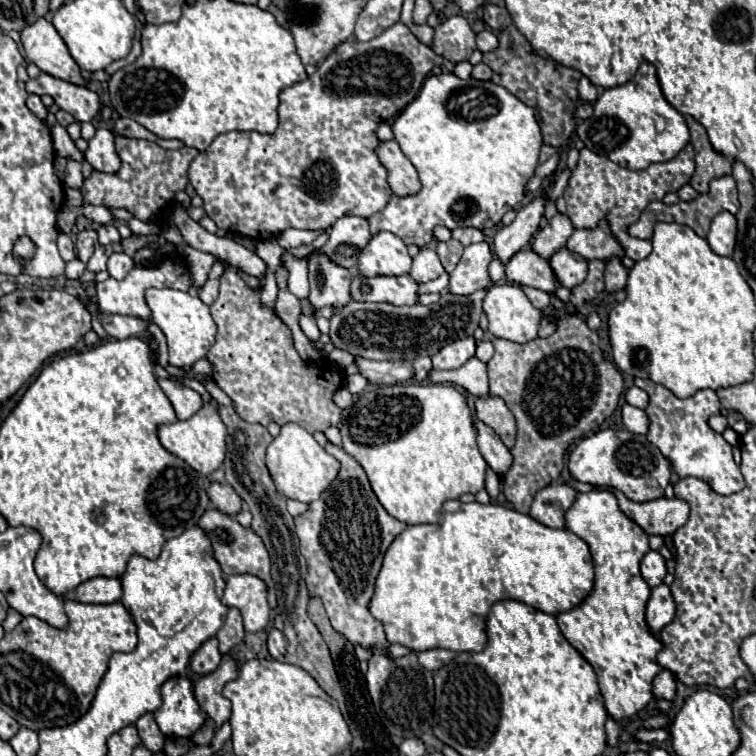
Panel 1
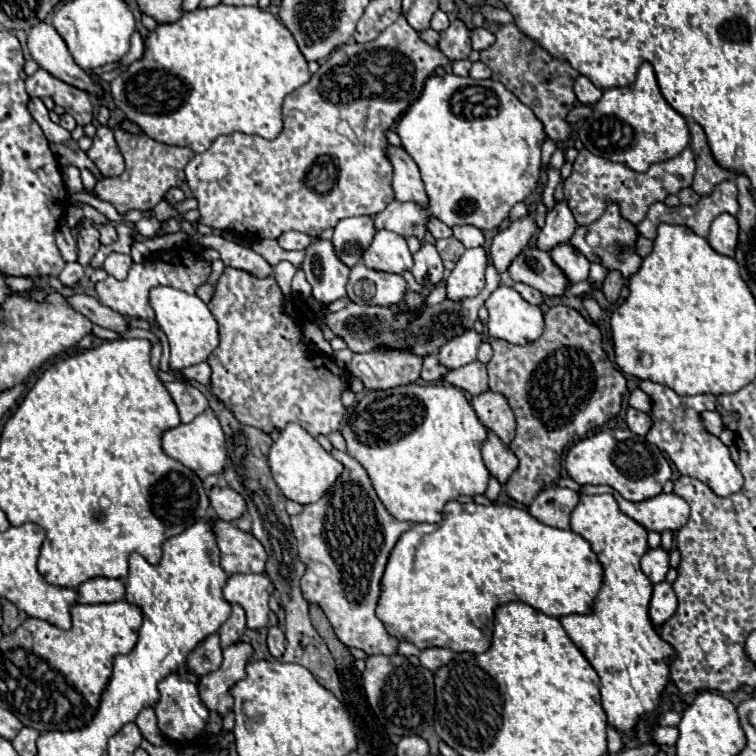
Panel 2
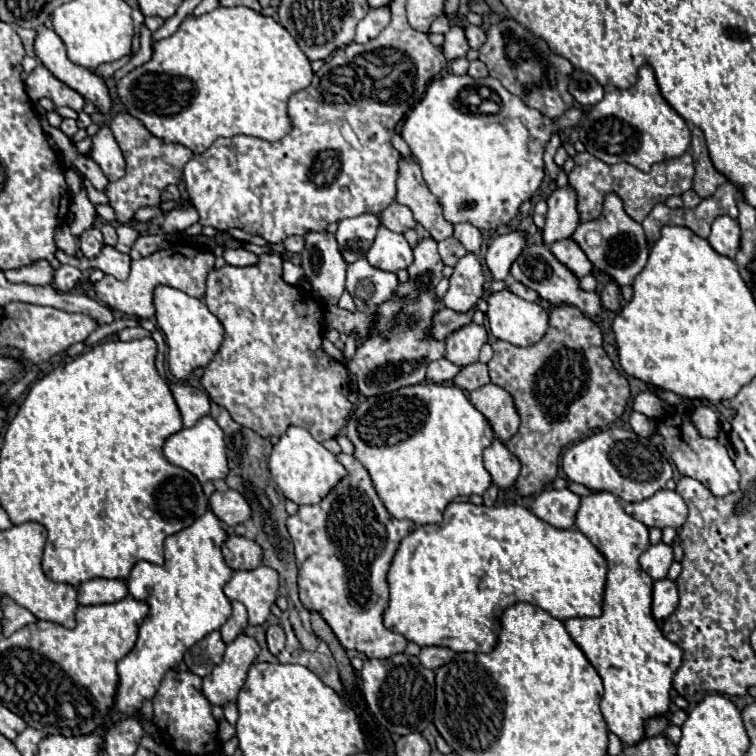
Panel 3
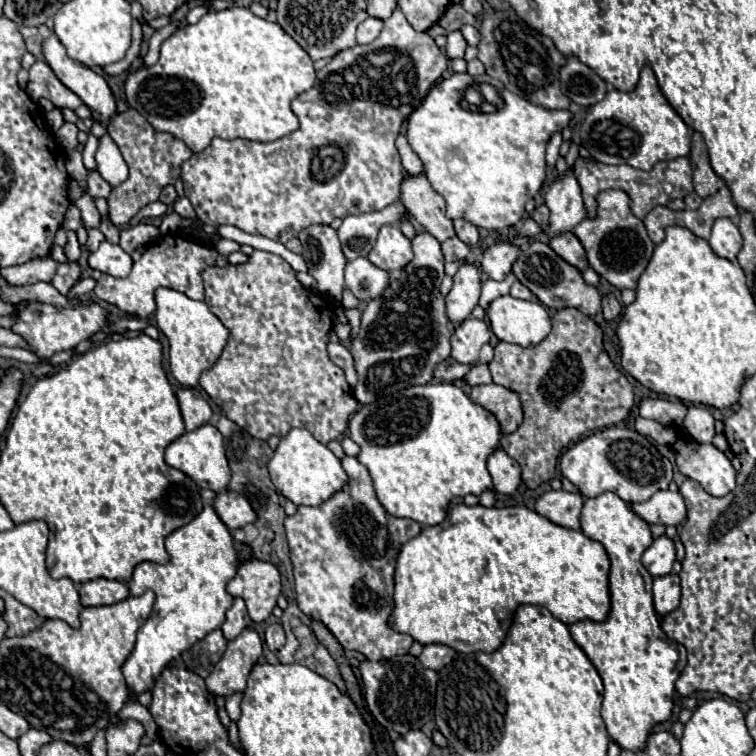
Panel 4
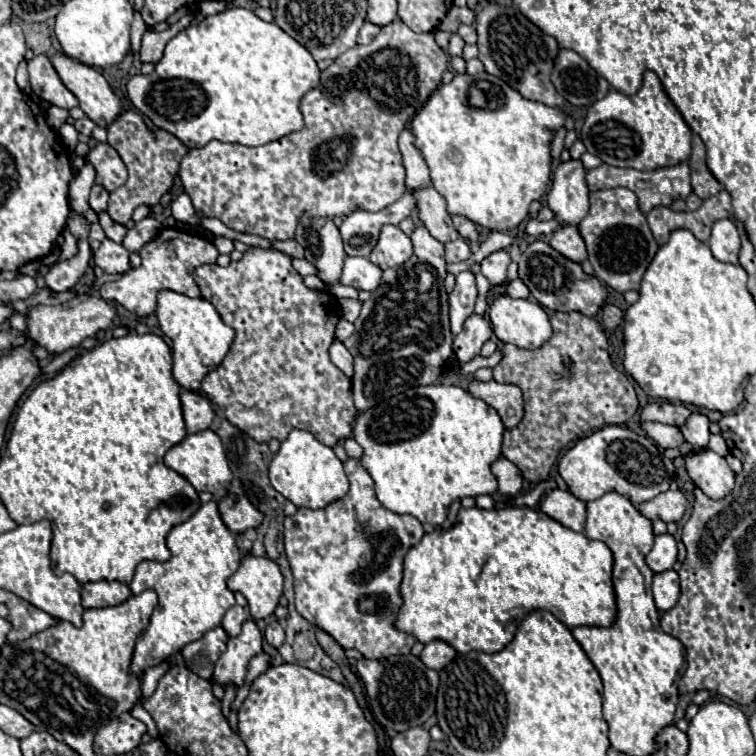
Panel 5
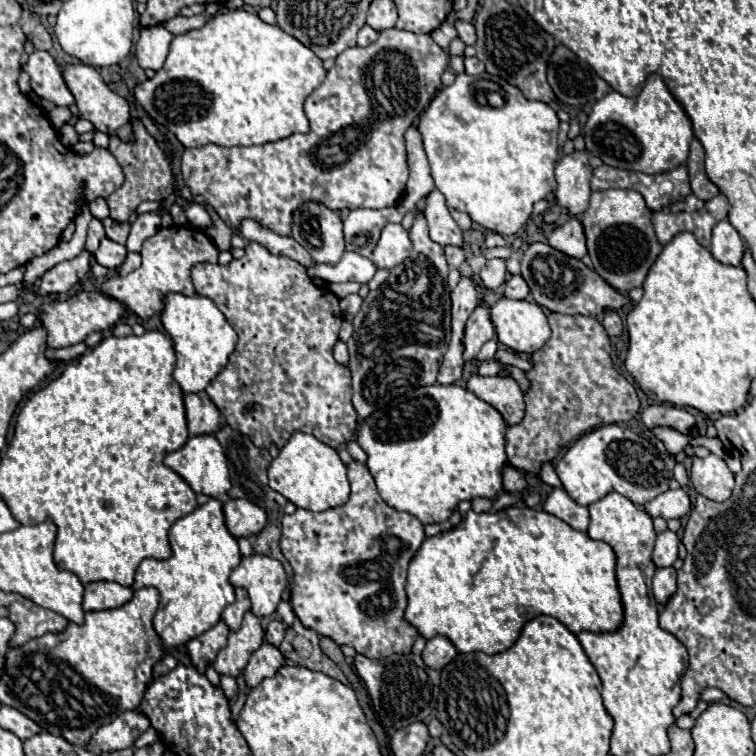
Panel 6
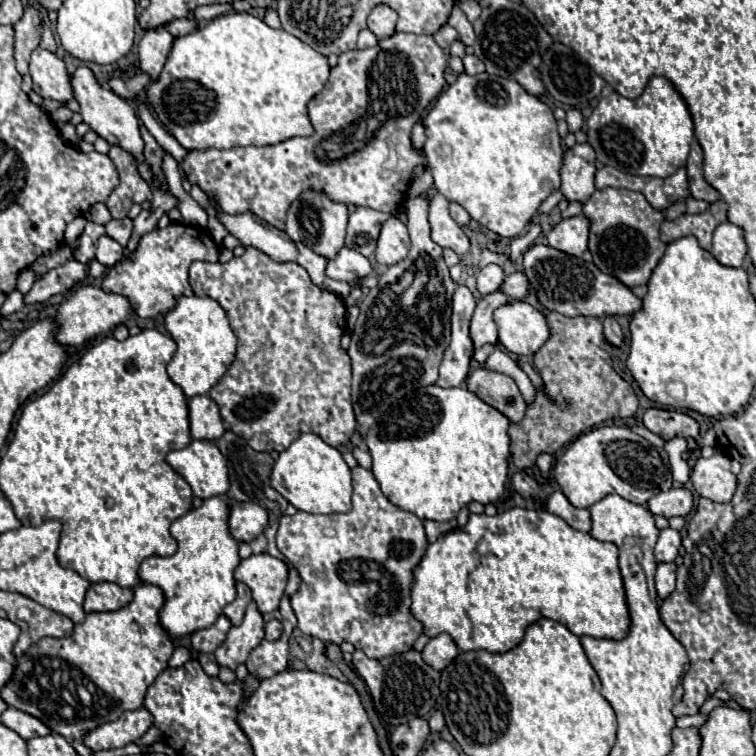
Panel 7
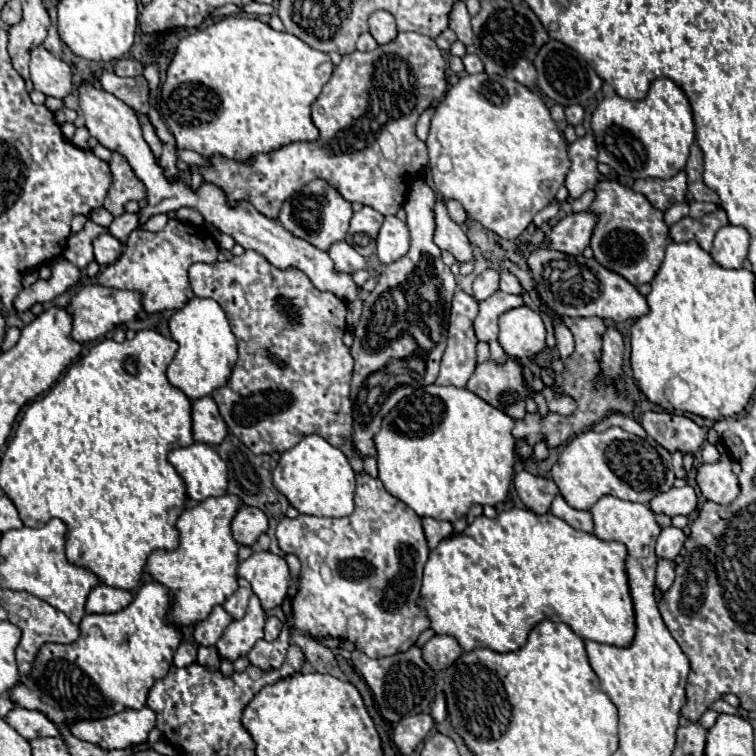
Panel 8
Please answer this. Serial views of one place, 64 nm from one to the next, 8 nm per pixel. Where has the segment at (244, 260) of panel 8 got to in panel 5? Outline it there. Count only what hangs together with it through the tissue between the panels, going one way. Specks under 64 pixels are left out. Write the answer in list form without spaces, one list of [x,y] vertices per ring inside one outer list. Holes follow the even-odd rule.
[[[250,246],[242,260],[230,262],[226,268],[218,264],[204,264],[194,270],[194,280],[202,298],[214,304],[222,320],[234,328],[236,340],[222,360],[222,364],[202,380],[202,390],[212,404],[226,416],[226,420],[244,430],[256,442],[270,442],[272,438],[284,442],[294,430],[308,430],[326,446],[336,446],[352,436],[352,422],[358,410],[352,404],[350,378],[332,364],[328,348],[334,342],[338,312],[328,292],[306,288],[302,276],[294,270],[292,258],[270,248]]]

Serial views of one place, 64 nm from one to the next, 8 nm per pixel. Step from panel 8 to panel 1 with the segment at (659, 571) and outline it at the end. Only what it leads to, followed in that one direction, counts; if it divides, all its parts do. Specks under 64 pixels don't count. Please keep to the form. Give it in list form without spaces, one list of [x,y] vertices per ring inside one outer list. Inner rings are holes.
[[[660,584],[652,588],[648,606],[646,606],[646,622],[652,632],[660,632],[666,624],[674,620],[676,602],[670,594],[670,588],[666,584]]]

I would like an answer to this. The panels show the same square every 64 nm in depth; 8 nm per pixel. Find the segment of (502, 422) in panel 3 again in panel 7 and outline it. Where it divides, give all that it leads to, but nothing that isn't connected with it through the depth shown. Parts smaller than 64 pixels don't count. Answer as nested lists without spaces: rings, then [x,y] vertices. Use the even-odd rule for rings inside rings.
[[[480,366],[468,376],[466,386],[486,404],[502,412],[510,422],[520,422],[524,418],[526,402],[512,376]]]

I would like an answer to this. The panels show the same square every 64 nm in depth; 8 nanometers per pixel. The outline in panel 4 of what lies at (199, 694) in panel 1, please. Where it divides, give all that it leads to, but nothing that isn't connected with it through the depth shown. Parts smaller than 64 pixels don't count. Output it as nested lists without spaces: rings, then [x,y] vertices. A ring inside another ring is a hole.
[[[244,628],[238,638],[228,642],[226,652],[206,678],[214,696],[230,696],[244,690],[252,666],[262,654],[262,640],[254,628]]]

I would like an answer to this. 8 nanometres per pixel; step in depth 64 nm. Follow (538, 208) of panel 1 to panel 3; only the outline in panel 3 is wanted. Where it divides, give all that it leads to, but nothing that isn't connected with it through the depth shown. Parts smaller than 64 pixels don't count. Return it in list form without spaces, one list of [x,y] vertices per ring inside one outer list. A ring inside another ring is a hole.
[[[510,232],[498,236],[486,250],[484,262],[494,280],[504,280],[510,274],[512,262],[520,256],[524,248],[524,238],[520,232]]]

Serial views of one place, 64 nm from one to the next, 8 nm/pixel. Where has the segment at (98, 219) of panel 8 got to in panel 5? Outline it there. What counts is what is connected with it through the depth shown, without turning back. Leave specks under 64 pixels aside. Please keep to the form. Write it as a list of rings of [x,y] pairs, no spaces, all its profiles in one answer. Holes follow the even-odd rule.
[[[92,186],[92,194],[90,194],[90,208],[100,214],[108,208],[108,192],[102,186]]]

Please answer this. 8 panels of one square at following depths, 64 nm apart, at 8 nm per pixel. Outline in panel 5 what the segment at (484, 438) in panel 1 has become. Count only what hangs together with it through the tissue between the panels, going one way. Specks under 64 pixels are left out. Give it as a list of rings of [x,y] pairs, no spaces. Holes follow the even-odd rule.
[[[504,456],[500,460],[496,460],[492,464],[492,472],[494,472],[496,480],[498,480],[500,494],[514,496],[516,492],[520,492],[520,488],[522,488],[522,474],[510,460],[506,460]]]

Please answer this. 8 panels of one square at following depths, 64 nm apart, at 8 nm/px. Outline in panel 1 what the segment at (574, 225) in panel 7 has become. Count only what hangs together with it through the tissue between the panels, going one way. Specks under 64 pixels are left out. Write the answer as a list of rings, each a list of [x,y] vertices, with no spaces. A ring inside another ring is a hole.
[[[560,248],[556,254],[550,258],[550,266],[562,286],[574,288],[580,282],[584,282],[588,274],[588,262],[580,258],[578,254],[572,254],[568,248]]]

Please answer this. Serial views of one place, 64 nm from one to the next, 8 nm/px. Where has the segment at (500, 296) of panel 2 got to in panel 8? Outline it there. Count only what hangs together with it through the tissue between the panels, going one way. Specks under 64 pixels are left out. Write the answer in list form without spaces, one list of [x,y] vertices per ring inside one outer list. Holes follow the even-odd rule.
[[[520,306],[502,314],[498,342],[506,356],[516,360],[536,358],[546,346],[546,326],[540,312]]]

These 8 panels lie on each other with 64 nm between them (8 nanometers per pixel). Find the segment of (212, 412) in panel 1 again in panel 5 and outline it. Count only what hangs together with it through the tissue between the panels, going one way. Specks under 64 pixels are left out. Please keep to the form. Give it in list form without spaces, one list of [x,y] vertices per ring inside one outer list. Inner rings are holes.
[[[204,430],[198,434],[188,434],[180,444],[176,444],[172,450],[166,452],[164,464],[172,470],[176,470],[180,476],[184,476],[196,492],[210,492],[216,498],[222,498],[228,494],[232,472],[228,468],[228,460],[224,454],[224,448],[220,444],[220,438],[212,430]]]

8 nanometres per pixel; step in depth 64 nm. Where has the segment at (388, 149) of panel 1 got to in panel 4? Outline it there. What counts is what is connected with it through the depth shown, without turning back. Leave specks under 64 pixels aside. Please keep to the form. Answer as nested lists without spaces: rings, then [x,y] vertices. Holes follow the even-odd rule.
[[[406,176],[400,200],[438,242],[456,236],[452,220],[446,216],[446,202],[436,190],[432,190],[426,176]]]

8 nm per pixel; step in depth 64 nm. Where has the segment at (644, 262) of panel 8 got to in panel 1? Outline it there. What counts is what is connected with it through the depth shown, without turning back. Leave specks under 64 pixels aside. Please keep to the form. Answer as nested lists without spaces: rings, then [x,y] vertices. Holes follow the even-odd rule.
[[[600,220],[596,228],[590,230],[574,230],[574,234],[568,238],[566,244],[568,250],[580,254],[586,260],[602,260],[606,262],[608,258],[620,258],[624,268],[632,268],[634,260],[626,256],[626,250],[620,246],[618,238],[612,234],[608,220]]]

